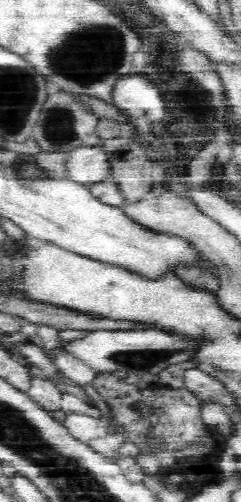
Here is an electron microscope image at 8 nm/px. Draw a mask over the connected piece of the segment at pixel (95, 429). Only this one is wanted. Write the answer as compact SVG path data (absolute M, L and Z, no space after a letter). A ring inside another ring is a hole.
M105 412L105 416L101 419L85 414L69 413L66 414L63 424L75 440L84 443L94 438L103 437L115 428L107 412Z

